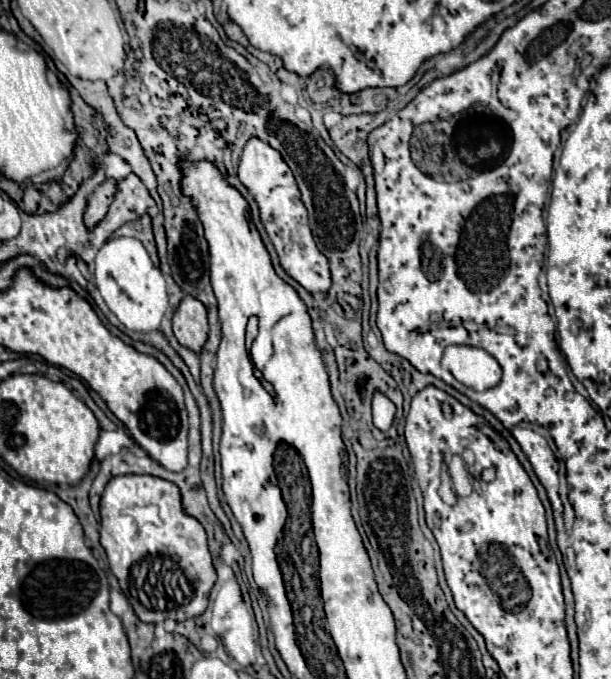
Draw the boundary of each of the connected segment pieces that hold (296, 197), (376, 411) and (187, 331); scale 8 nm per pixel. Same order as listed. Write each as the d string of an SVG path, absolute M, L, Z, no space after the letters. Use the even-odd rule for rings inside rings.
M253 137L247 141L241 161L239 161L239 181L247 187L247 191L253 195L253 199L259 205L259 217L261 223L279 255L281 267L287 275L291 275L295 281L299 281L307 291L319 293L327 291L331 287L331 275L329 275L329 263L325 255L319 253L309 221L307 221L307 209L301 201L301 191L297 187L297 181L289 169L289 165L283 161L281 153L269 143Z
M375 393L373 397L373 423L377 429L387 431L395 419L395 405L383 395Z
M185 295L173 313L173 333L177 341L199 353L207 341L207 331L209 327L205 305L199 299Z

